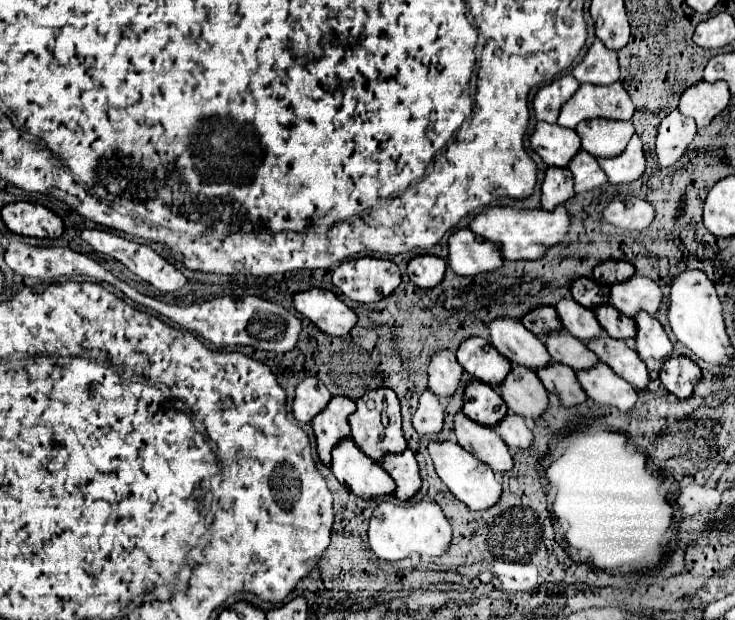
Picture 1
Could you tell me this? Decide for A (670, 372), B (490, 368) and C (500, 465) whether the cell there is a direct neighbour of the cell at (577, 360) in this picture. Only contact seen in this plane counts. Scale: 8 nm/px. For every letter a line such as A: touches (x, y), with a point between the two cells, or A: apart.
A: apart
B: apart
C: apart

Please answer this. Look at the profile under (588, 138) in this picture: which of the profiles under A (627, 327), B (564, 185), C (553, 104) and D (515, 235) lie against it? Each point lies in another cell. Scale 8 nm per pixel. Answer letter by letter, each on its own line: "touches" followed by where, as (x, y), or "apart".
A: apart
B: apart
C: apart
D: apart

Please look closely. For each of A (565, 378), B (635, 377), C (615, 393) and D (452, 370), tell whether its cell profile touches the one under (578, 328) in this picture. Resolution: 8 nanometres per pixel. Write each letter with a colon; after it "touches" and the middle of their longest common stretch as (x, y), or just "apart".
A: apart
B: touches (595, 338)
C: apart
D: apart

